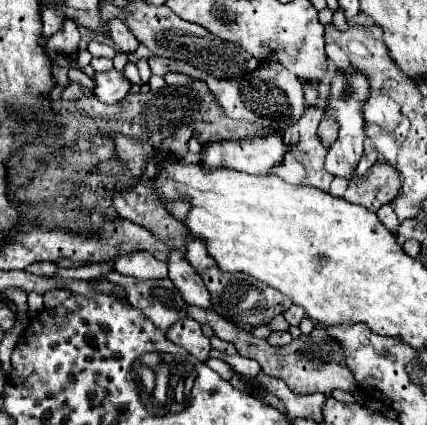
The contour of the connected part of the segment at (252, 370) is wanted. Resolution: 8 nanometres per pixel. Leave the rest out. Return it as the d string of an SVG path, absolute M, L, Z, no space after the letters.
M212 349L210 352L210 358L219 358L227 362L237 374L241 374L241 376L247 376L247 378L253 378L253 376L257 376L259 372L261 372L261 366L257 364L257 360L251 360L251 358L243 358L243 356L239 356L239 354L235 354L235 356L229 356L227 354L223 354L218 350Z

